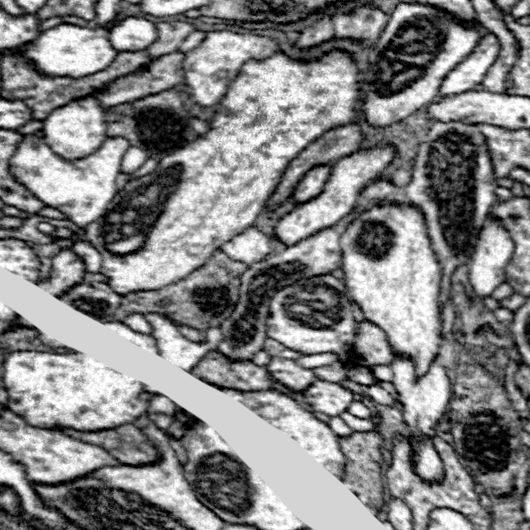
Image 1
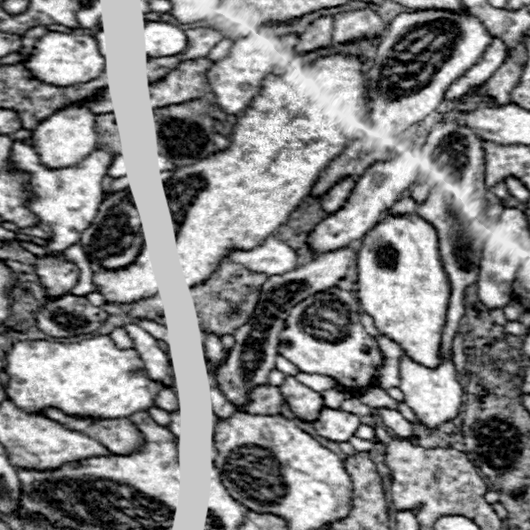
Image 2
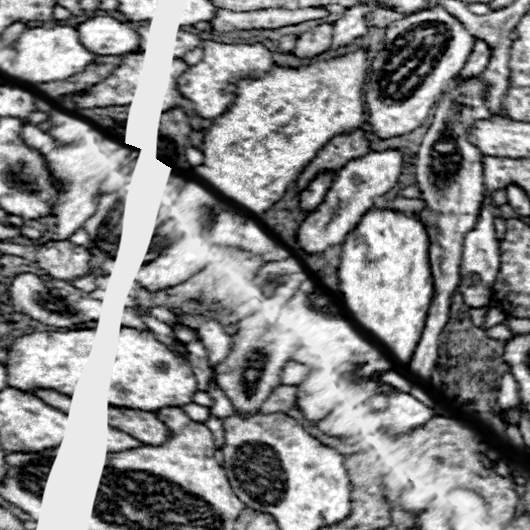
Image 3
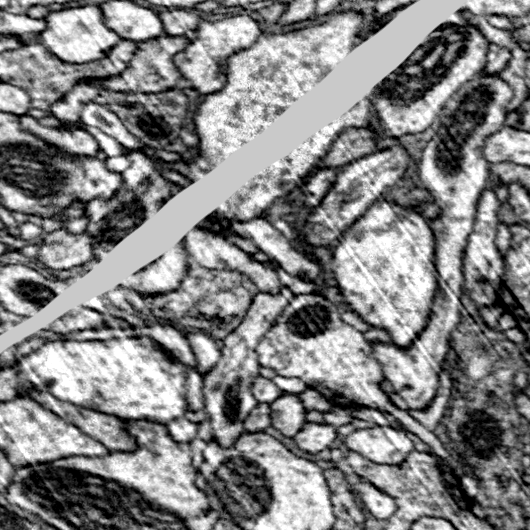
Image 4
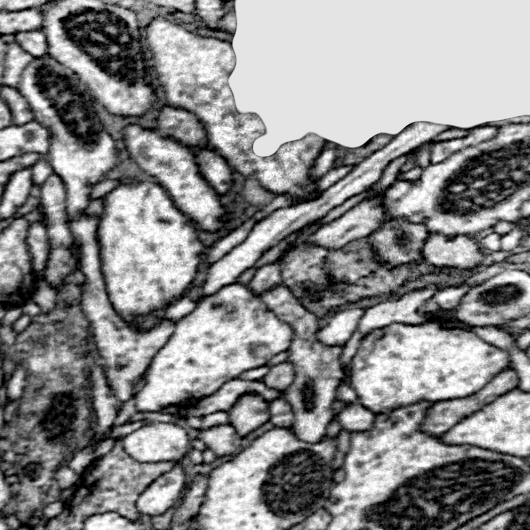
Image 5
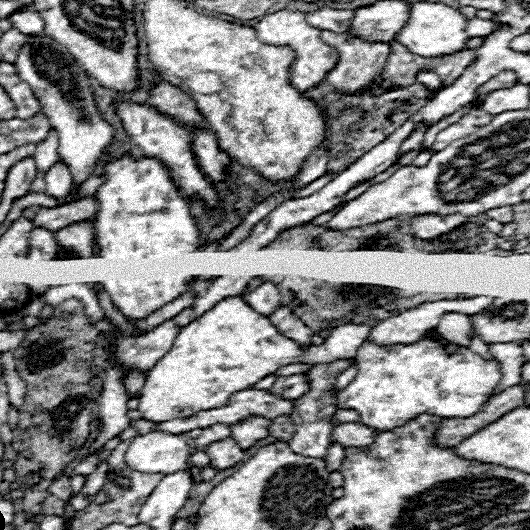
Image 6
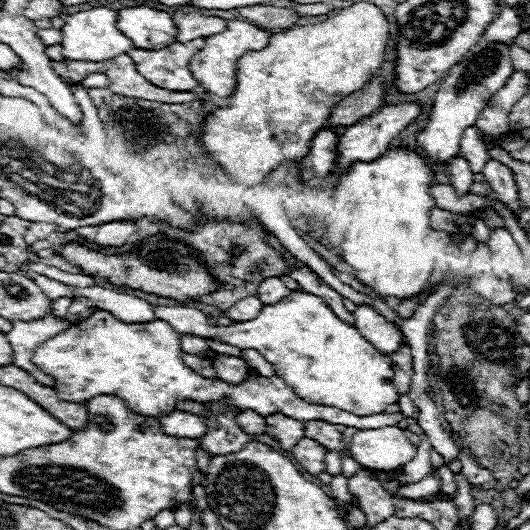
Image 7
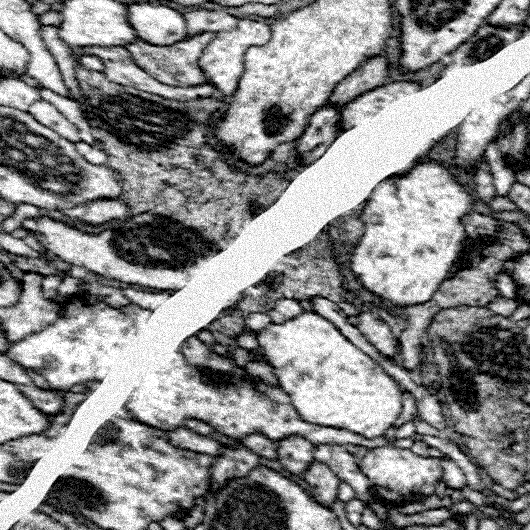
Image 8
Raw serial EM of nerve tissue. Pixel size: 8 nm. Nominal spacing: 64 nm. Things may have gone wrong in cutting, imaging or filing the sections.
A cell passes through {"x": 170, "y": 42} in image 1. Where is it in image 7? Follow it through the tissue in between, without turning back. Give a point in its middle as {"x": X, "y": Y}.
{"x": 190, "y": 27}

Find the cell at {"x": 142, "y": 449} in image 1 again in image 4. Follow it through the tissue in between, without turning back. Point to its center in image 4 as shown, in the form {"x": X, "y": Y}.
{"x": 106, "y": 429}

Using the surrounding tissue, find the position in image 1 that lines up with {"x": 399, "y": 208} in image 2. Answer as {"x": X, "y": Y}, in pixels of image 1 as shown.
{"x": 385, "y": 187}

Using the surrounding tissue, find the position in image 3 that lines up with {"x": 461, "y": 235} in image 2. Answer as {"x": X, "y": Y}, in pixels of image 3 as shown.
{"x": 447, "y": 238}

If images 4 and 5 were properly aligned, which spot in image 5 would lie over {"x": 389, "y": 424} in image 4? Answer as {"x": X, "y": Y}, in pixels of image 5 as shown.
{"x": 144, "y": 419}

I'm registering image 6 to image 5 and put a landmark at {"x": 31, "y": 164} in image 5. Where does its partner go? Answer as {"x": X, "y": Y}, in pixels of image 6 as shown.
{"x": 31, "y": 156}

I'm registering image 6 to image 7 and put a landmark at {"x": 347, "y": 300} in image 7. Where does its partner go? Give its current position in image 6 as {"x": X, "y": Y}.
{"x": 188, "y": 309}

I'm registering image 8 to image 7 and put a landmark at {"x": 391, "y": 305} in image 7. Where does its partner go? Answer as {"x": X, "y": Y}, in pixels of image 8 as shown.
{"x": 399, "y": 320}

